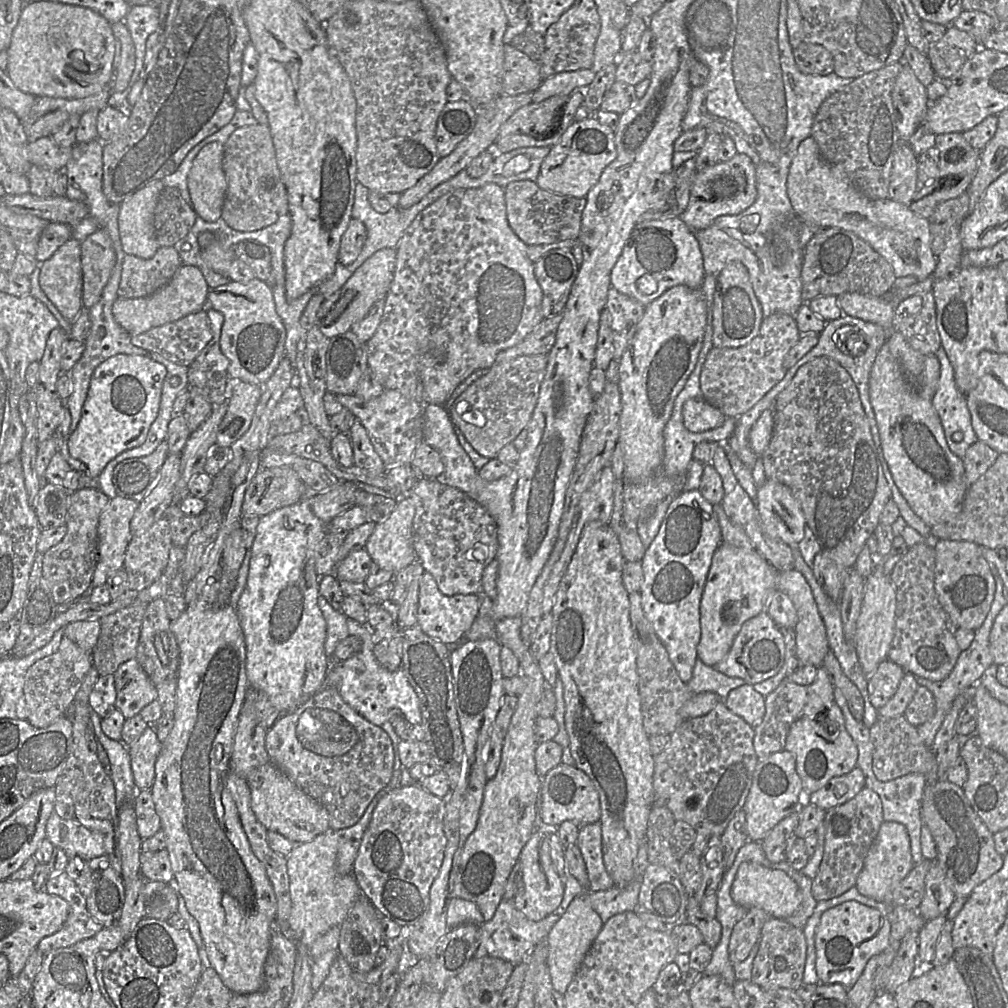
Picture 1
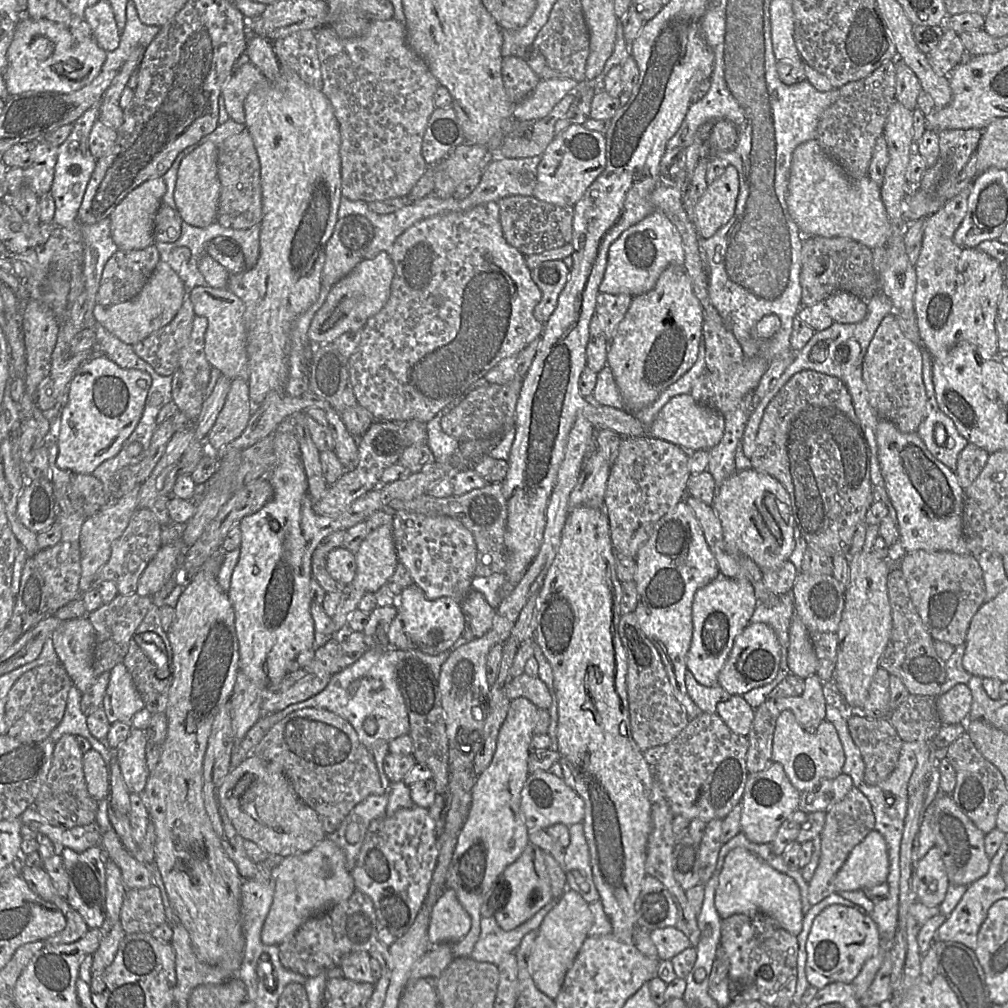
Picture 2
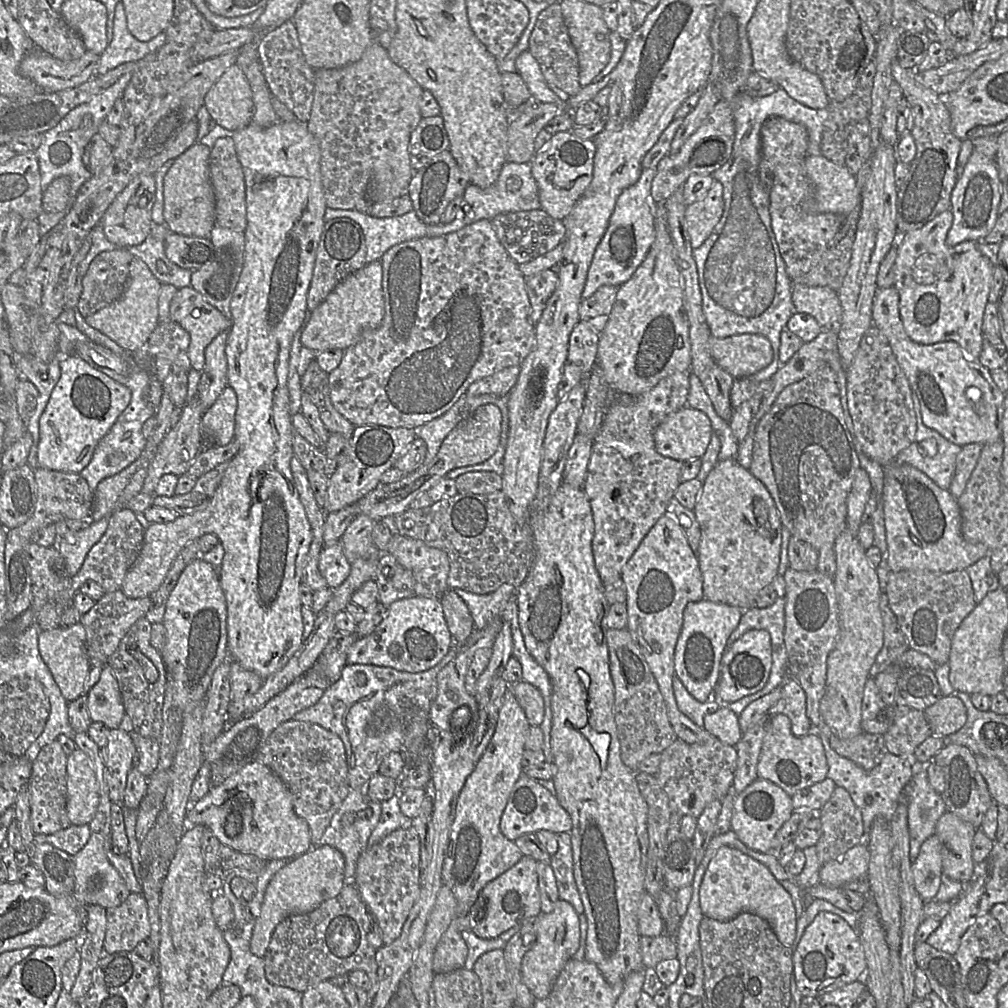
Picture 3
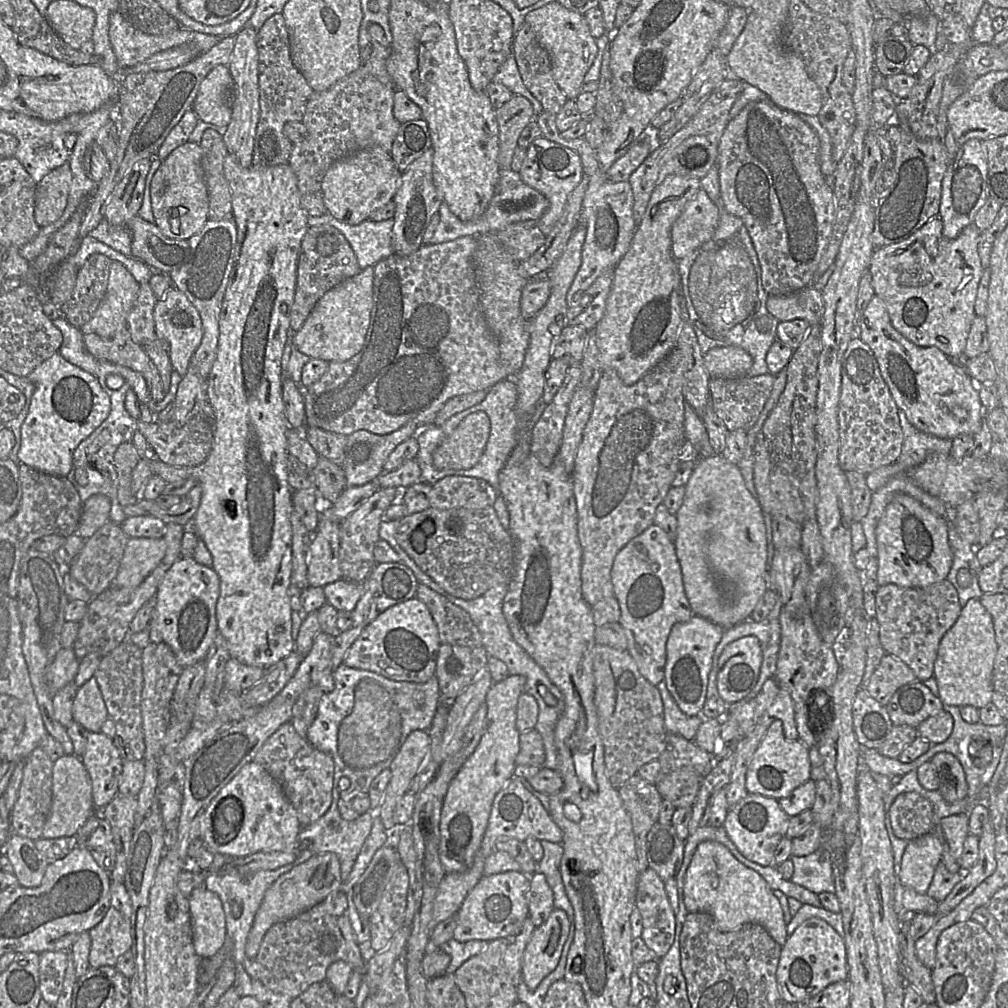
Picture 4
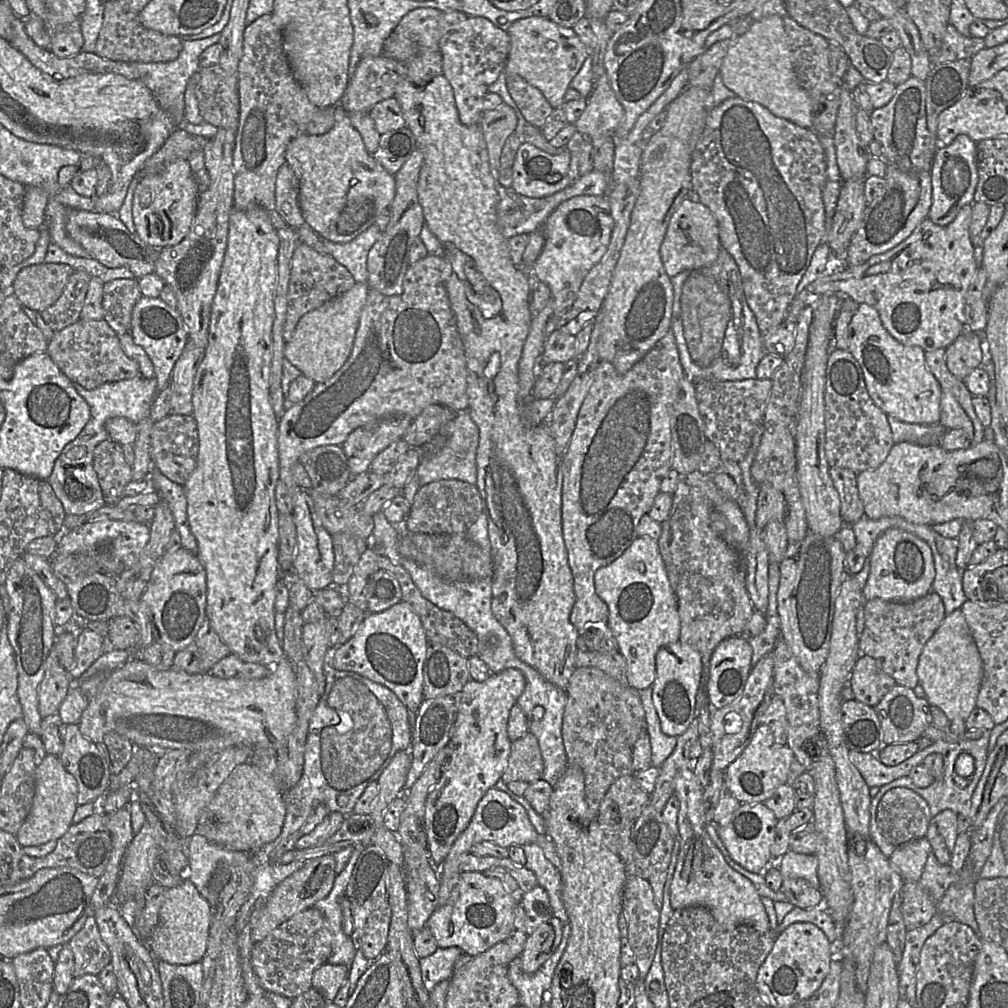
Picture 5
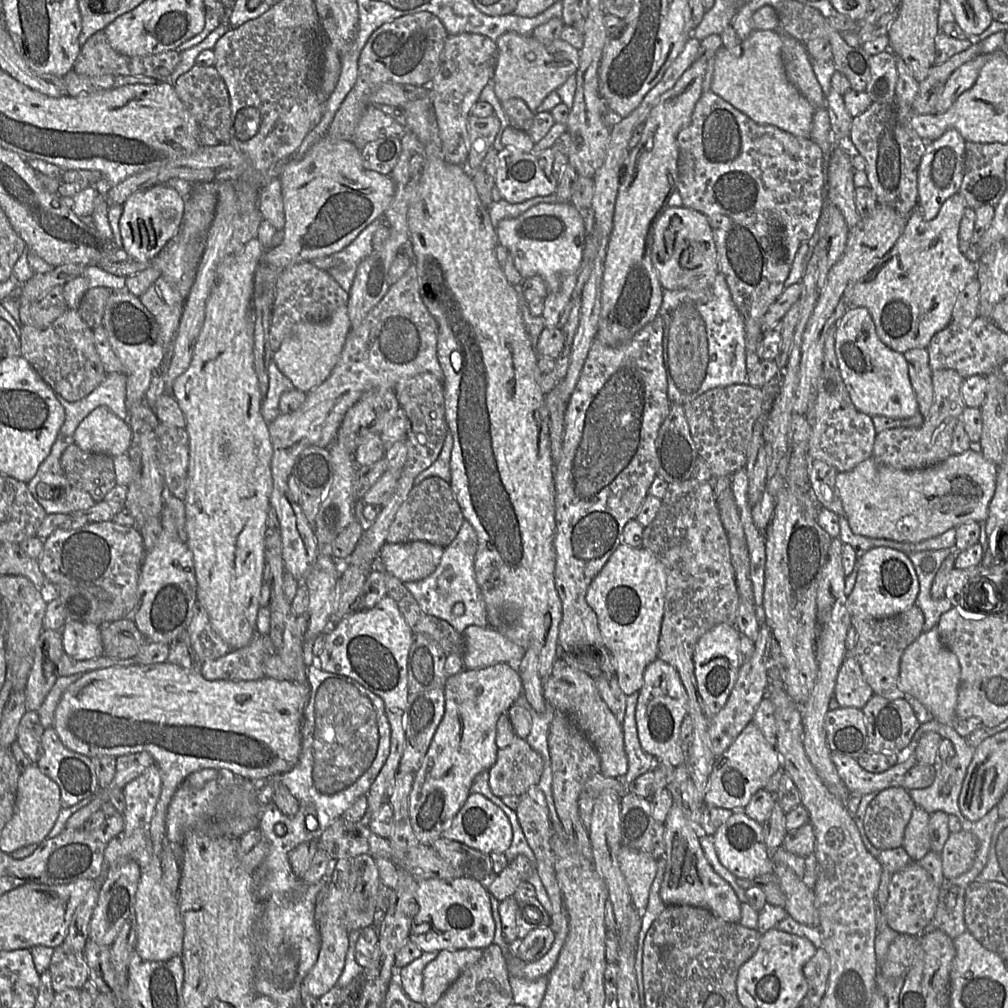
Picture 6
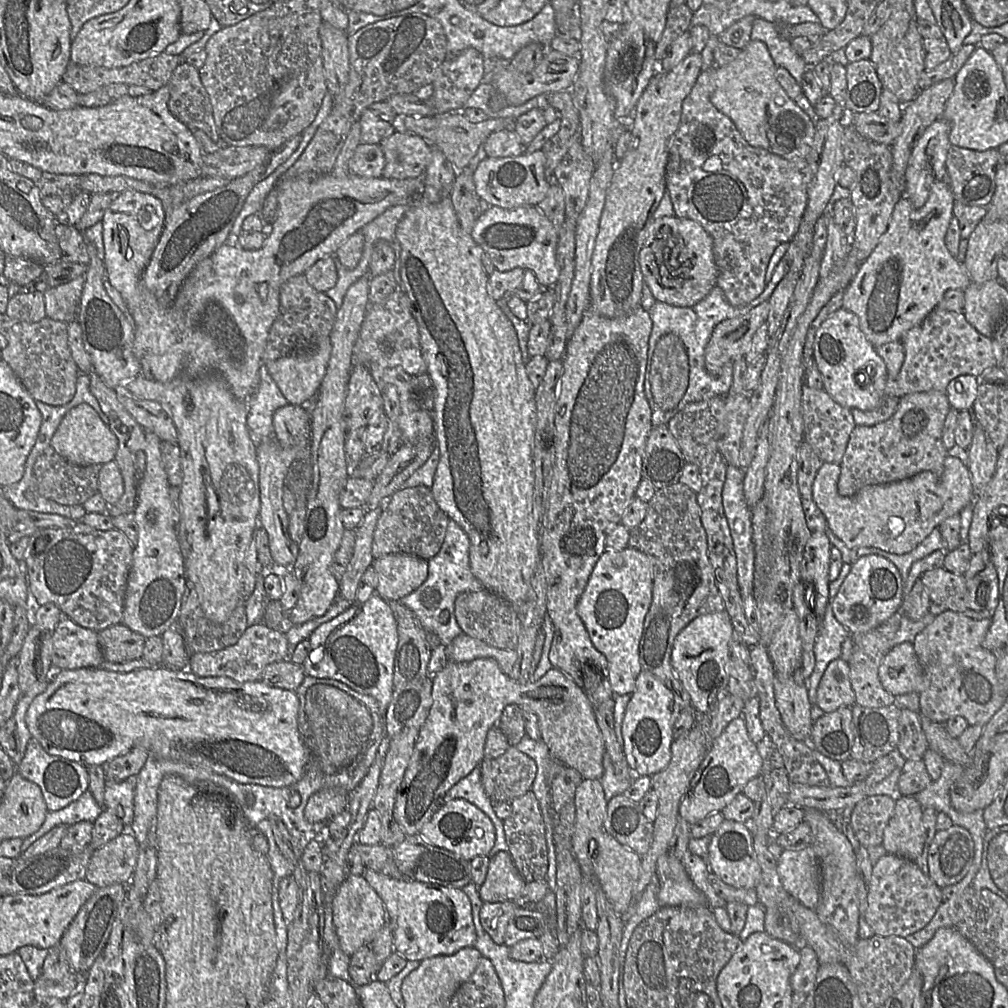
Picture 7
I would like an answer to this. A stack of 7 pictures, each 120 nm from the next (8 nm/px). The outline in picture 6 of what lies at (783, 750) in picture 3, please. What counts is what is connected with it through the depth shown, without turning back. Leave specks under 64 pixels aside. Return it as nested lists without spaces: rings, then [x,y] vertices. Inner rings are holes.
[[[750,722],[733,744],[720,756],[715,757],[703,799],[704,807],[720,807],[743,810],[752,796],[764,789],[771,776],[781,768],[781,757],[775,747],[767,742],[761,730]]]

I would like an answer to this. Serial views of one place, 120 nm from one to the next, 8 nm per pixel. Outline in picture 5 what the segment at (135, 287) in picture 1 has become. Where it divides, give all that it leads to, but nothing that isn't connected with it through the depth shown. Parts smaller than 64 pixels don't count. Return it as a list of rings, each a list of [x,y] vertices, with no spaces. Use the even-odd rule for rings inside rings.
[[[75,270],[59,299],[40,312],[43,321],[51,330],[60,331],[80,320],[91,280],[92,276],[87,272]]]

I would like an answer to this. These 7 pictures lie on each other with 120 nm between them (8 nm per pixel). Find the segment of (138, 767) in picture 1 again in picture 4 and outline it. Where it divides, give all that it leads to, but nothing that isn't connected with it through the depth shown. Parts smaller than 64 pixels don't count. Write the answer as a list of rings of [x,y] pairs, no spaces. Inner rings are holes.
[[[90,732],[80,758],[89,774],[95,809],[103,809],[118,794],[124,759],[113,740],[102,732]]]

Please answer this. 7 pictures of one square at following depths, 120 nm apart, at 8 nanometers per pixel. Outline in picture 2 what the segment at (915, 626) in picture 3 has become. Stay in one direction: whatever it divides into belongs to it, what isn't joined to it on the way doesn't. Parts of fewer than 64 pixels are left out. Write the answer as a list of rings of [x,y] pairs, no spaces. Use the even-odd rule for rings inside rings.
[[[917,550],[904,555],[894,567],[903,568],[912,603],[932,638],[954,647],[963,645],[971,619],[984,604],[983,571],[977,557]]]

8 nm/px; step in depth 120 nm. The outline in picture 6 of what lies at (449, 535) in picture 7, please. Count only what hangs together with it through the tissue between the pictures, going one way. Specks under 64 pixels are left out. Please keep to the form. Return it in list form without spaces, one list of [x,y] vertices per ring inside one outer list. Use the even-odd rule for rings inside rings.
[[[465,520],[455,539],[444,549],[433,573],[422,580],[404,583],[424,613],[447,621],[462,634],[471,625],[491,627],[486,604],[475,576],[474,561],[477,545],[475,529]]]

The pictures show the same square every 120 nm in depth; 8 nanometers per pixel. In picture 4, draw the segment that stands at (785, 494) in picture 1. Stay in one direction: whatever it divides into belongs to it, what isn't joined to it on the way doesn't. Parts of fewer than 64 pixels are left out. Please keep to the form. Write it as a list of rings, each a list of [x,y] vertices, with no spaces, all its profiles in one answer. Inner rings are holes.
[[[714,454],[698,460],[685,486],[684,501],[675,513],[677,529],[674,544],[681,566],[685,594],[692,611],[724,629],[750,618],[756,603],[769,586],[768,535],[764,511],[756,495],[745,485],[738,464],[733,464],[721,454]],[[714,569],[729,580],[735,591],[735,597],[726,601],[714,575]]]

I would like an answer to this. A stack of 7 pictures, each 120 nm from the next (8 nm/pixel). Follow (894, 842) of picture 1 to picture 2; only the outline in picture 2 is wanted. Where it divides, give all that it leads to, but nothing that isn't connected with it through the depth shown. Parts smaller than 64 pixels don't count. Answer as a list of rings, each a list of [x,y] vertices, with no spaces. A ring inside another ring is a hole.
[[[872,830],[850,852],[834,878],[837,892],[863,891],[887,881],[889,874],[888,848],[883,835]]]

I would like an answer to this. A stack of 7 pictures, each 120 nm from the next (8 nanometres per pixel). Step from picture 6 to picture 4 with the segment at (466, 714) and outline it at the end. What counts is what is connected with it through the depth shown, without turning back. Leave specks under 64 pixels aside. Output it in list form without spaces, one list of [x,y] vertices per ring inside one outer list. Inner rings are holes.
[[[509,675],[491,686],[485,699],[486,730],[474,753],[449,783],[441,810],[439,843],[439,858],[446,874],[464,872],[471,866],[486,831],[494,798],[515,777],[521,735],[516,727],[517,704],[525,683],[524,676]]]

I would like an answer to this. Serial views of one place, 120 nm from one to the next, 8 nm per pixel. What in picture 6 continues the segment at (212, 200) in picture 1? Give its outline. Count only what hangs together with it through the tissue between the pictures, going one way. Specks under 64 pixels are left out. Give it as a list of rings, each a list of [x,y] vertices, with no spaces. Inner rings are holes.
[[[167,183],[131,194],[119,221],[121,249],[134,261],[150,261],[178,234],[185,205],[186,197]]]

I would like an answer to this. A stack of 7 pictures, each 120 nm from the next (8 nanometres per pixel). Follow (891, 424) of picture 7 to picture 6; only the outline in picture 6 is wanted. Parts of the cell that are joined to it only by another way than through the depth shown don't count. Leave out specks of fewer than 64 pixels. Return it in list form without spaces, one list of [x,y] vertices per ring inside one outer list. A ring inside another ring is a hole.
[[[956,370],[933,371],[933,402],[919,427],[897,427],[878,432],[872,458],[888,467],[899,470],[923,469],[946,460],[951,453],[954,427],[960,422],[965,407],[961,395],[963,381]]]

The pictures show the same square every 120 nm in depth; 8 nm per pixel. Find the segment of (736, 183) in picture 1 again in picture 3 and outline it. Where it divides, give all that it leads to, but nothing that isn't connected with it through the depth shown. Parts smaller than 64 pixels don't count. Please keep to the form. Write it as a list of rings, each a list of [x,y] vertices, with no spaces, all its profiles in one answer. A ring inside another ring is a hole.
[[[714,181],[706,196],[689,205],[685,224],[693,249],[700,247],[711,235],[724,211],[723,185]]]

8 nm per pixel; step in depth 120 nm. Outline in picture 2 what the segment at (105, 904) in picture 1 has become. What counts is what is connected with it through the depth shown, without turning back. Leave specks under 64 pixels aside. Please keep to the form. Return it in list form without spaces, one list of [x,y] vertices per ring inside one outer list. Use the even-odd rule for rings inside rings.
[[[99,846],[77,853],[71,849],[58,849],[68,875],[66,900],[84,919],[89,929],[100,929],[105,921],[106,859]]]

